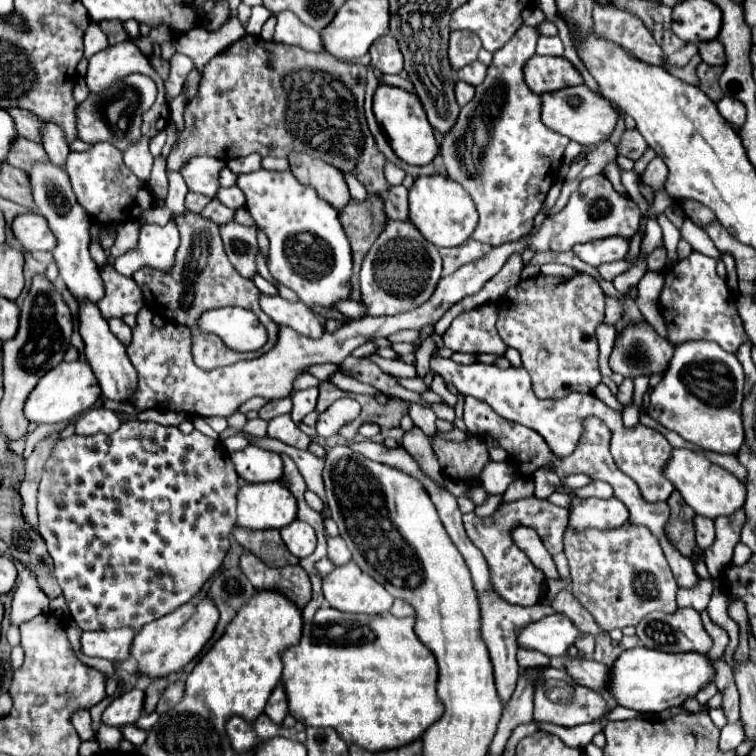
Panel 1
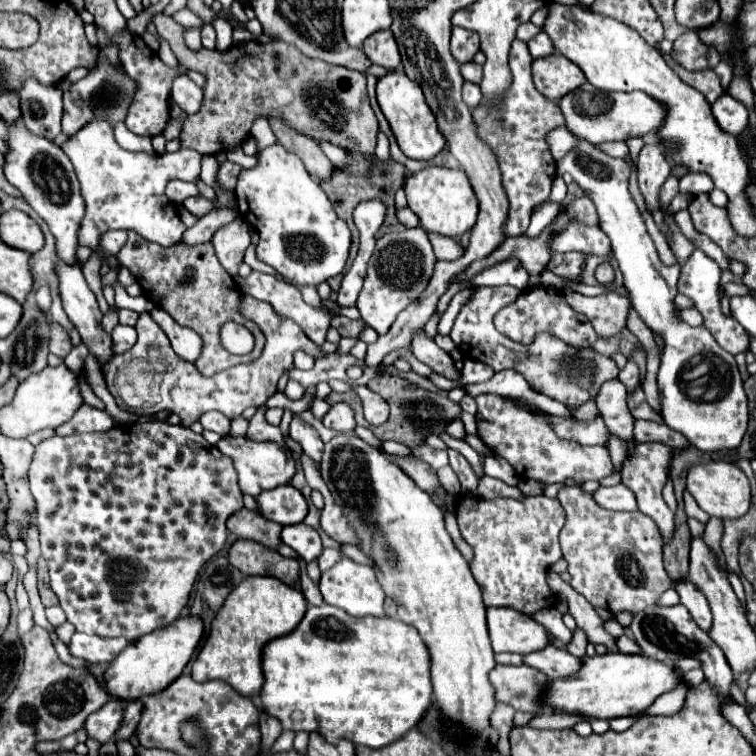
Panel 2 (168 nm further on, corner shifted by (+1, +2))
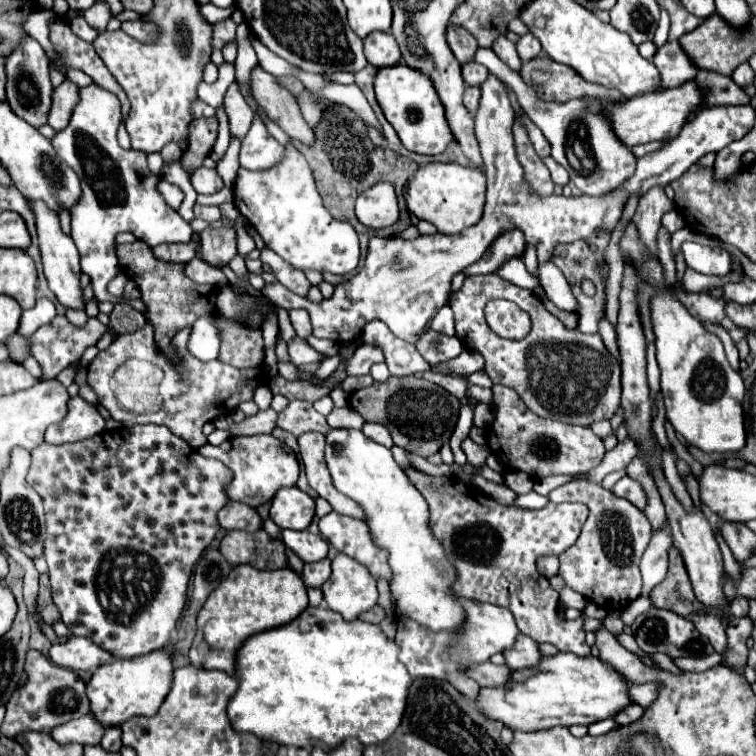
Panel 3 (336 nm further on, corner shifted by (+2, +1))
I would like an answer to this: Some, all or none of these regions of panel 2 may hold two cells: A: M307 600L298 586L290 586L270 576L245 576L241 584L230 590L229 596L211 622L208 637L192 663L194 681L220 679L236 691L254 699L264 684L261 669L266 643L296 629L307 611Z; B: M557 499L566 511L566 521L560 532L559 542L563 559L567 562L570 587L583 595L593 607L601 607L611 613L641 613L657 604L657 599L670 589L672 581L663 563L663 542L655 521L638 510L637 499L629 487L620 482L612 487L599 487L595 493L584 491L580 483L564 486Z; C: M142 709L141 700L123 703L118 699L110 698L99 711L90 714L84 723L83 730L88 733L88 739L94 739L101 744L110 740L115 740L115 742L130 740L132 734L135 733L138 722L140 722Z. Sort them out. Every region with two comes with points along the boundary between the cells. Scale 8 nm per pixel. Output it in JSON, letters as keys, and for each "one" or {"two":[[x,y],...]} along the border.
{"A":"one","B":{"two":[[593,494],[593,498],[605,508],[637,510]]},"C":{"two":[[124,703],[122,718],[113,734],[113,739]]}}

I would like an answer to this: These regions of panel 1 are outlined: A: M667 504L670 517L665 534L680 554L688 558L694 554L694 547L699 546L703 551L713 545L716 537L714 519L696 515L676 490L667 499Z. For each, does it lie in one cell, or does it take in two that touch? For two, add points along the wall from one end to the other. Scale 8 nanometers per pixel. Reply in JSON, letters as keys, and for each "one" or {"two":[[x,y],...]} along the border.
{"A":{"two":[[696,515],[693,522],[697,545]]}}

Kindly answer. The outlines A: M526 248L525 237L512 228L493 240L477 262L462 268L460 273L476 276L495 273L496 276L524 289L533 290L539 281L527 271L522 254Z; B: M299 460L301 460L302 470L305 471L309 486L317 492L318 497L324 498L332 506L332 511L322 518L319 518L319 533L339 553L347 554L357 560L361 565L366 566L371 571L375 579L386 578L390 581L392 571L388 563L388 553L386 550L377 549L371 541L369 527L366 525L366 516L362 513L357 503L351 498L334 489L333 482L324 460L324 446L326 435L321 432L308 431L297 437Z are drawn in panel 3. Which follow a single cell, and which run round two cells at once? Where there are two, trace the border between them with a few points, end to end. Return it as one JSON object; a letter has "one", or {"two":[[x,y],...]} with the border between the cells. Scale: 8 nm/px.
{"A":{"two":[[521,256],[512,255],[493,272]]},"B":{"two":[[332,510],[335,509],[340,513],[364,520]]}}

